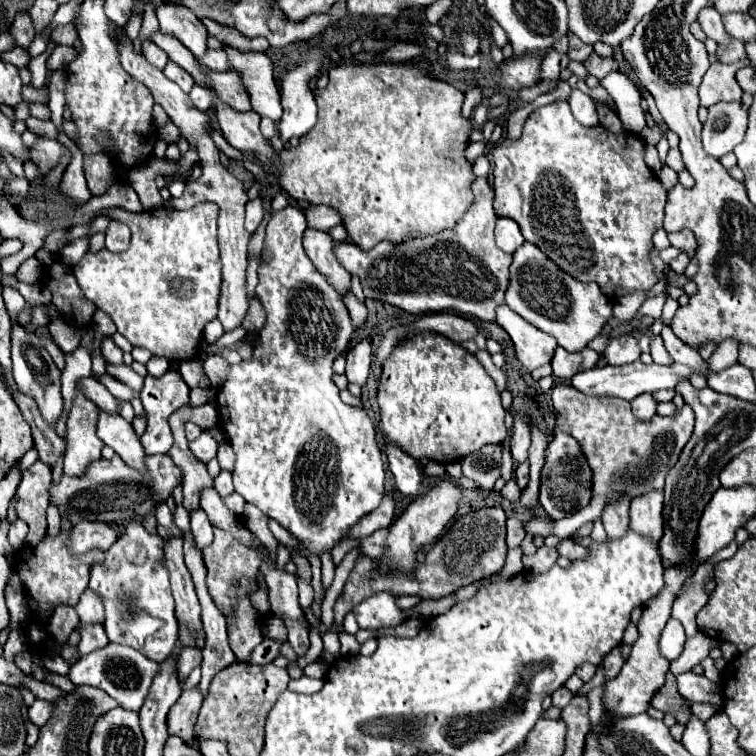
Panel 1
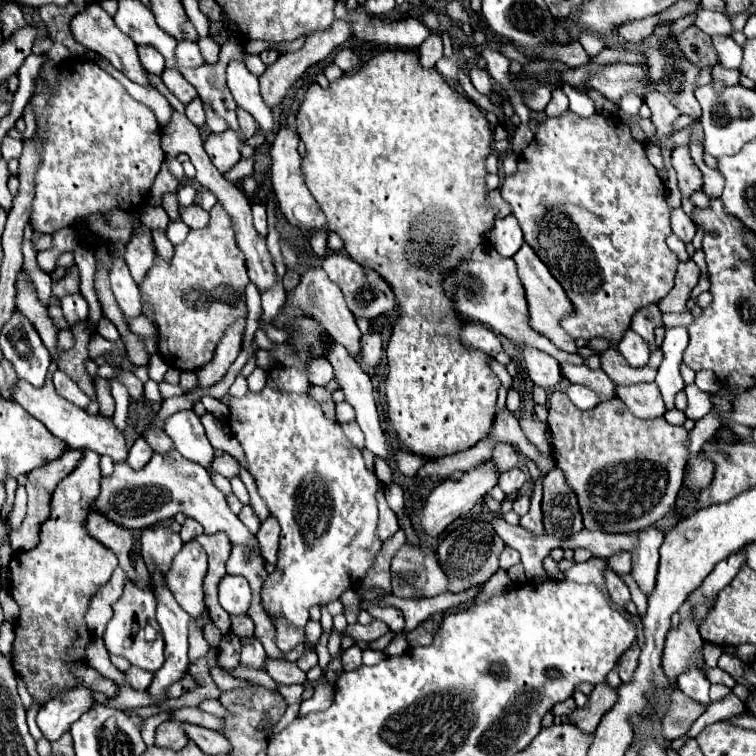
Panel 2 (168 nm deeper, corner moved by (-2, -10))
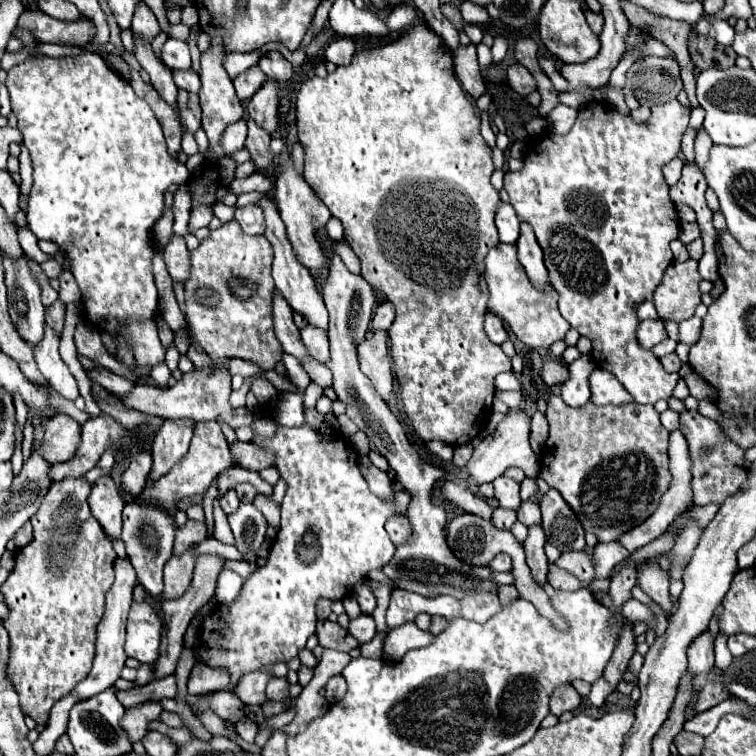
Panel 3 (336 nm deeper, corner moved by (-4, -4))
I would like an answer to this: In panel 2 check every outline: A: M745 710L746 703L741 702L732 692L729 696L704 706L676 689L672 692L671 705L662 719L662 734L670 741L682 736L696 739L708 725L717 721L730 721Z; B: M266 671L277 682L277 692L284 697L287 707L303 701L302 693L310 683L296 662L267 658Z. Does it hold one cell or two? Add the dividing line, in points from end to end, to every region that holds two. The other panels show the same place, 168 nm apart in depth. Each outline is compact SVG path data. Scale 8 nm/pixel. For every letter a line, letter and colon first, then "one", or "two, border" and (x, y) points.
A: two, border (708, 706), (691, 724), (686, 735)
B: two, border (306, 680), (302, 683), (293, 683), (291, 685), (277, 684)

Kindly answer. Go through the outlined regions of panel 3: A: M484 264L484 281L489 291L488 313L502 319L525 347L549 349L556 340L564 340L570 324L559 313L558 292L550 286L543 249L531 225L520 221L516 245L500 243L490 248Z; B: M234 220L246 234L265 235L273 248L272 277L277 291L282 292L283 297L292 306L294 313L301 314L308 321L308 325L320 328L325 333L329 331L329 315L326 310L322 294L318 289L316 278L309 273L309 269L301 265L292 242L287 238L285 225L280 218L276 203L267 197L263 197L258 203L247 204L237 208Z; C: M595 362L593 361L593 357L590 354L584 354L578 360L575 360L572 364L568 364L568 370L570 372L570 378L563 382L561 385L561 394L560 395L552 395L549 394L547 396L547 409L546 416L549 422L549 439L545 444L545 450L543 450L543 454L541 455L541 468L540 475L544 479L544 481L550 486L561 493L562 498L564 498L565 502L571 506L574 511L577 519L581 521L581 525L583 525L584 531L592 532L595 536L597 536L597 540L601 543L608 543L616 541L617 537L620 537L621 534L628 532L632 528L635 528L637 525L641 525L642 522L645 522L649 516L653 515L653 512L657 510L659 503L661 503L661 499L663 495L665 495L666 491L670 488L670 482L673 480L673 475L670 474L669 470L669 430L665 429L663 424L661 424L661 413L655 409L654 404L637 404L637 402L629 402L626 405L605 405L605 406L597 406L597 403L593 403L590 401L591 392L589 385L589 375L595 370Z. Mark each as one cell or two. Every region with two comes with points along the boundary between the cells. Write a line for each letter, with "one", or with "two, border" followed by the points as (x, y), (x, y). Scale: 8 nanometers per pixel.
A: two, border (516, 245), (517, 258), (526, 276), (540, 290), (544, 291), (549, 286)
B: two, border (258, 203), (263, 210), (264, 234)
C: two, border (560, 394), (560, 397), (571, 406), (584, 405), (590, 401)

